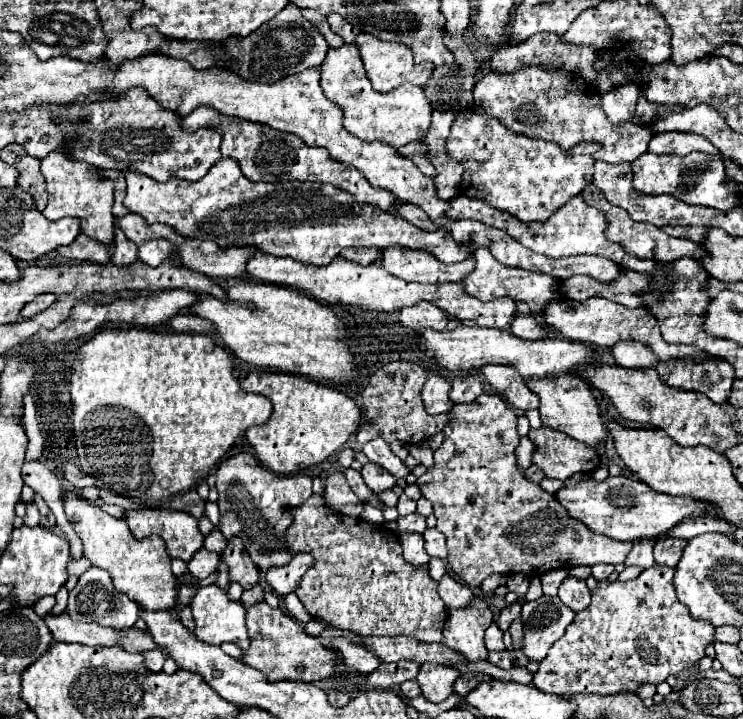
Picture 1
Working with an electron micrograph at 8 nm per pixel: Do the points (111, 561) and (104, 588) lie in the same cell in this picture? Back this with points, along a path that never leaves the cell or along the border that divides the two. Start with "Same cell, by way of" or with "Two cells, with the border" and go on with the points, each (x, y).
Two cells, with the border (92, 565), (107, 571), (112, 578), (114, 587), (118, 591), (125, 593), (132, 601), (136, 601), (141, 608)

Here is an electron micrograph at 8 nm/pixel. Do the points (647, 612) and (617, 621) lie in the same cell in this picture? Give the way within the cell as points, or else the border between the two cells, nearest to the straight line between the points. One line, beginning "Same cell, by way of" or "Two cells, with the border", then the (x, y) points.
Same cell, by way of (632, 613)

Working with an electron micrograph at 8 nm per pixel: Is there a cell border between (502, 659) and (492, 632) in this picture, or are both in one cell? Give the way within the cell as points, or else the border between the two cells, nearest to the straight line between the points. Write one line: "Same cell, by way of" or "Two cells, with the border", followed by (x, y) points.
Two cells, with the border (489, 652), (501, 651), (505, 648)

